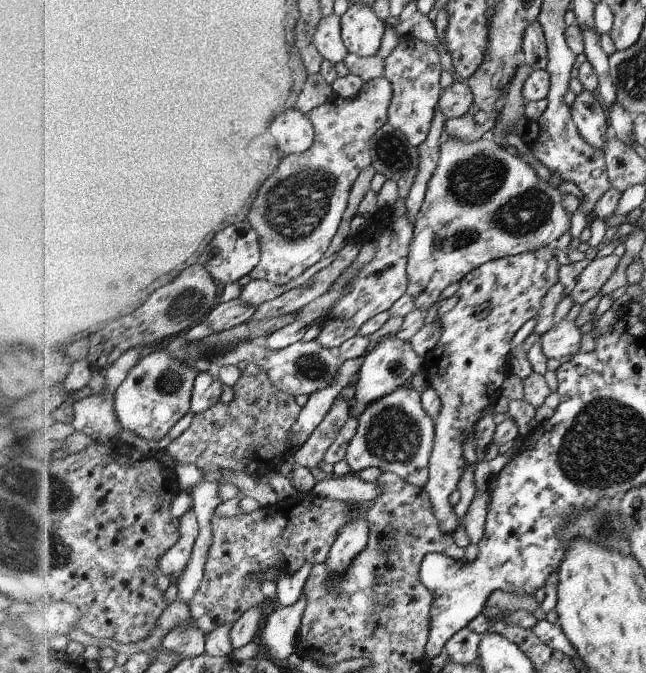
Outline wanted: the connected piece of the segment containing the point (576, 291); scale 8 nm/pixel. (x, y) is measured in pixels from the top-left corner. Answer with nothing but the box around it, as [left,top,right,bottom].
[569,253,620,306]

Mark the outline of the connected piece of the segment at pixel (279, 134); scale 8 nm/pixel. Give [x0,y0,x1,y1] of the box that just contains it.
[272,108,315,157]

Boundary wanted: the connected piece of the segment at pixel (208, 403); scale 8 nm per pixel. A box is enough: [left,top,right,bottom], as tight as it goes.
[192,371,224,415]

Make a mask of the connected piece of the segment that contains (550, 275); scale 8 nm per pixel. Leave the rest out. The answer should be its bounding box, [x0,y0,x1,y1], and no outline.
[422,248,558,534]

